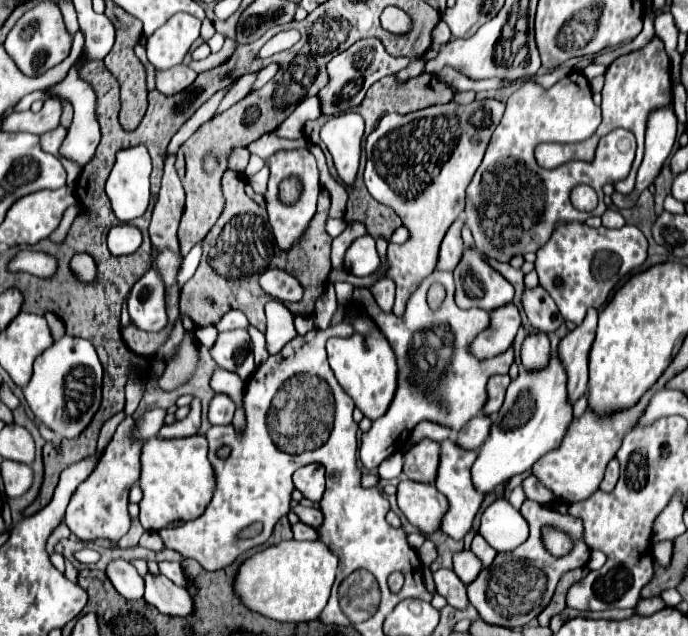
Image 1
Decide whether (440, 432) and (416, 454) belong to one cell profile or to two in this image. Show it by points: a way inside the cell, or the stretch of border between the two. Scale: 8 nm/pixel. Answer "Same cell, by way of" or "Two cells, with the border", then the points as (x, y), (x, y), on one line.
Two cells, with the border (413, 442), (424, 440), (424, 438), (429, 438), (430, 440), (439, 442), (440, 444)

